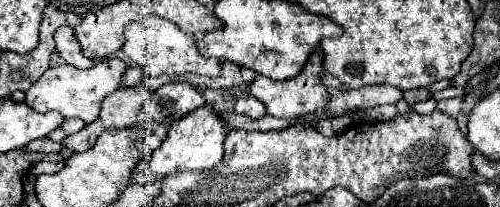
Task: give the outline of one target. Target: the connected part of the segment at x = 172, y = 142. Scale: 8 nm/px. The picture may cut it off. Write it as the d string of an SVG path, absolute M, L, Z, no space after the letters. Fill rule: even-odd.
M210 104L196 108L196 112L188 112L188 116L184 116L170 128L168 138L162 142L160 148L152 152L152 158L148 160L148 172L154 178L162 180L168 174L182 172L182 170L214 168L224 156L226 134L228 134L228 126L224 124L224 118L220 116L220 112L216 112Z

